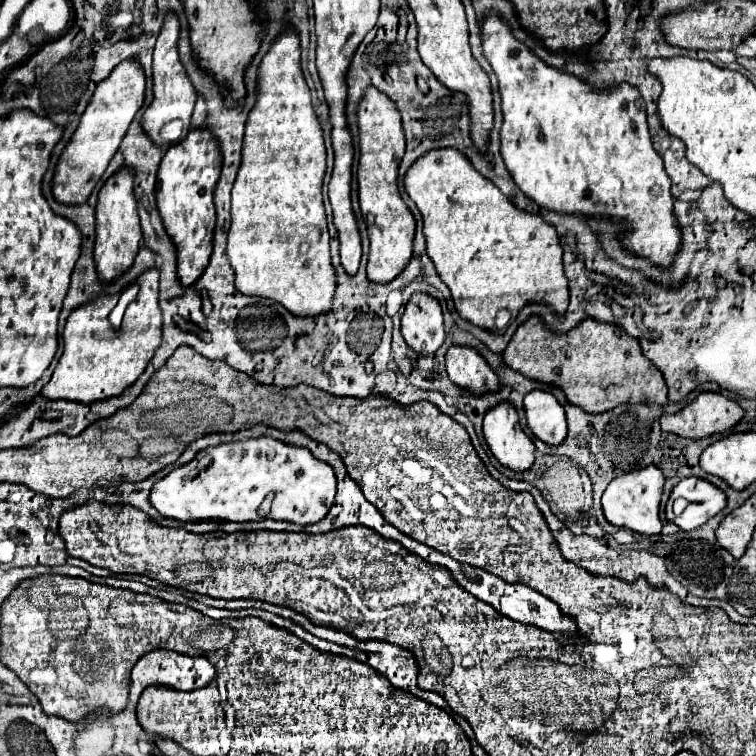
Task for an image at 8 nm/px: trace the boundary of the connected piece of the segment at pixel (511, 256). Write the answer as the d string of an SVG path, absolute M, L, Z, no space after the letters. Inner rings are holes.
M436 148L428 154L422 154L420 160L408 168L404 176L404 188L422 214L426 252L434 262L442 282L450 288L454 306L462 318L476 326L498 332L494 316L500 308L508 308L512 316L516 316L526 302L544 300L552 304L558 314L566 312L568 282L562 268L562 246L556 230L540 216L516 208L488 178L474 170L470 160L460 150Z

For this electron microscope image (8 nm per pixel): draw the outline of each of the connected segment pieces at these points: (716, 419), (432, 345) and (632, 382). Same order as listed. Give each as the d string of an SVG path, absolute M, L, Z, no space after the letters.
M700 392L696 400L686 404L676 414L662 414L660 426L684 438L704 438L716 432L730 430L744 410L718 392Z
M422 292L410 296L402 314L402 336L406 344L420 354L432 354L442 346L442 308L434 296Z
M534 314L524 324L518 326L506 350L502 352L502 358L506 366L524 374L530 380L538 380L562 388L568 402L580 406L586 412L604 412L626 402L636 404L650 400L656 404L666 404L666 382L660 370L648 358L644 358L638 338L628 336L622 326L596 322L594 318L584 318L584 322L578 322L572 330L564 334L556 334L540 320L538 314Z

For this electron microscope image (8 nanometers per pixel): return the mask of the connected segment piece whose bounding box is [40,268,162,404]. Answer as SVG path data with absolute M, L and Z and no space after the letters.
M150 268L138 276L138 298L128 306L128 314L122 318L122 326L114 330L106 322L110 310L116 306L116 294L98 296L86 304L76 306L64 326L64 352L50 382L40 392L48 400L76 400L90 404L110 396L122 394L144 372L146 364L160 346L162 314L158 306L158 268Z

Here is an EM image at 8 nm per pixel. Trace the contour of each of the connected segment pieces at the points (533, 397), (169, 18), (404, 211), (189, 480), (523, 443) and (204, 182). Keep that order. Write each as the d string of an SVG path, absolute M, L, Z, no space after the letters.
M532 390L524 398L524 410L530 430L546 444L560 444L566 438L564 408L550 392Z
M166 14L164 26L160 30L160 36L158 36L158 42L156 42L156 48L154 48L154 64L152 64L154 66L154 72L152 72L154 100L152 100L150 108L144 112L144 116L142 116L142 128L156 144L162 144L162 138L160 138L162 126L166 122L170 122L170 120L176 120L176 118L180 118L184 122L182 138L186 136L186 132L190 128L190 116L192 116L196 96L198 96L192 82L190 82L190 78L188 78L188 74L186 74L184 64L180 62L178 40L180 40L180 20L176 18L176 14Z
M368 86L364 98L358 104L358 136L360 136L360 160L358 160L358 202L362 218L368 230L370 256L368 256L368 278L372 282L394 280L412 256L412 240L416 222L404 200L400 198L396 184L396 170L404 154L404 132L396 102L392 102L376 86Z
M270 436L260 438L248 438L248 440L236 440L226 442L218 446L210 446L206 450L212 456L212 462L198 470L196 460L176 468L174 472L166 474L152 486L150 504L164 516L164 518L176 518L182 522L196 522L196 520L230 520L230 522L246 522L246 520L288 520L294 524L314 524L322 520L328 514L328 508L334 502L336 494L336 476L332 466L326 462L320 462L314 458L314 454L308 454L308 448L286 444L280 440L274 440Z
M500 402L486 410L482 430L490 452L500 464L512 470L528 470L532 466L536 446L524 434L518 412L510 402Z
M192 128L188 136L164 152L164 158L156 176L156 200L158 212L166 226L168 236L172 238L178 254L178 278L184 286L194 284L204 268L208 266L212 254L212 234L216 224L214 210L214 186L220 176L222 152L216 138L210 130Z

